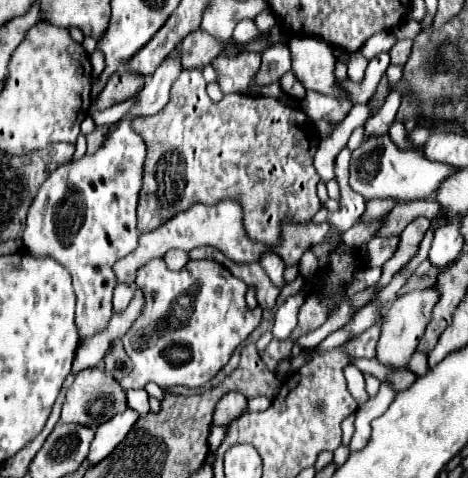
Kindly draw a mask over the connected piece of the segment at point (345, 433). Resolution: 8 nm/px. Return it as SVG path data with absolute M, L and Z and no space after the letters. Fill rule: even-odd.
M352 414L349 419L345 419L343 423L341 423L342 429L342 445L348 445L353 432L355 431L355 415Z

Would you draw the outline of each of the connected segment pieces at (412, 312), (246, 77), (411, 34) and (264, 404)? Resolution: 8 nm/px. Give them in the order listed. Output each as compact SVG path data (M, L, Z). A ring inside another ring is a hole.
M425 289L425 291L411 291L403 297L397 297L385 311L383 311L383 321L381 321L381 337L377 341L377 361L391 367L391 369L403 369L407 367L411 355L415 353L417 339L421 339L429 319L431 319L431 309L437 303L439 295L435 289Z
M256 52L227 55L219 53L211 65L217 71L217 83L223 93L241 93L259 72L261 55Z
M405 19L405 23L401 23L401 27L395 29L397 39L415 39L419 33L421 33L421 25L415 19Z
M249 397L247 399L247 407L245 413L253 413L253 411L265 411L271 405L271 401L267 397Z

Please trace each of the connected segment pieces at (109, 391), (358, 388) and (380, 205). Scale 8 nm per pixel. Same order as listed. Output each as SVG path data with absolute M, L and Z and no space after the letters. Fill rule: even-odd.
M89 367L77 373L75 383L67 391L63 411L61 411L61 421L63 423L79 423L87 427L99 427L101 423L113 419L117 413L123 413L127 409L127 397L125 389L103 369L99 367Z
M347 365L345 367L345 379L349 383L349 391L355 397L355 401L359 405L363 405L369 397L367 397L367 391L365 391L365 379L363 379L361 371L357 367L353 367L353 365Z
M375 199L375 201L367 201L367 209L361 215L363 223L371 223L377 221L377 217L383 217L385 213L389 213L395 207L397 201L393 199Z

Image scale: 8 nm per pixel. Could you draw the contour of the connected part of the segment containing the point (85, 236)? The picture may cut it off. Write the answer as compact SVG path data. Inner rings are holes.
M181 51L169 53L163 63L157 67L157 71L147 79L145 87L139 93L139 101L129 111L127 117L121 119L117 131L111 133L111 137L105 141L105 145L91 157L83 157L79 161L69 161L61 165L57 171L49 175L49 179L39 187L29 213L27 213L27 225L23 233L25 249L35 257L53 257L57 263L61 263L73 277L73 289L77 295L77 311L75 311L75 323L79 329L81 341L93 337L95 333L101 333L111 315L113 315L113 289L117 285L117 279L113 275L113 263L127 253L131 253L137 247L139 231L135 227L135 207L137 207L137 195L141 189L141 177L143 177L143 161L145 161L145 143L143 139L129 127L129 121L137 115L153 115L165 107L169 101L169 89L173 81L183 71L181 65Z

